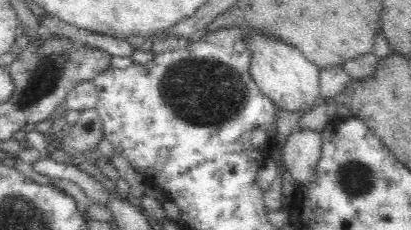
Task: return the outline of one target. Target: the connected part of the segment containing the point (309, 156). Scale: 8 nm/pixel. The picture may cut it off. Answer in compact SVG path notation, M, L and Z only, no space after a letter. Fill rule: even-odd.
M295 127L283 148L285 170L293 178L295 188L307 188L316 178L316 166L322 155L321 133Z

